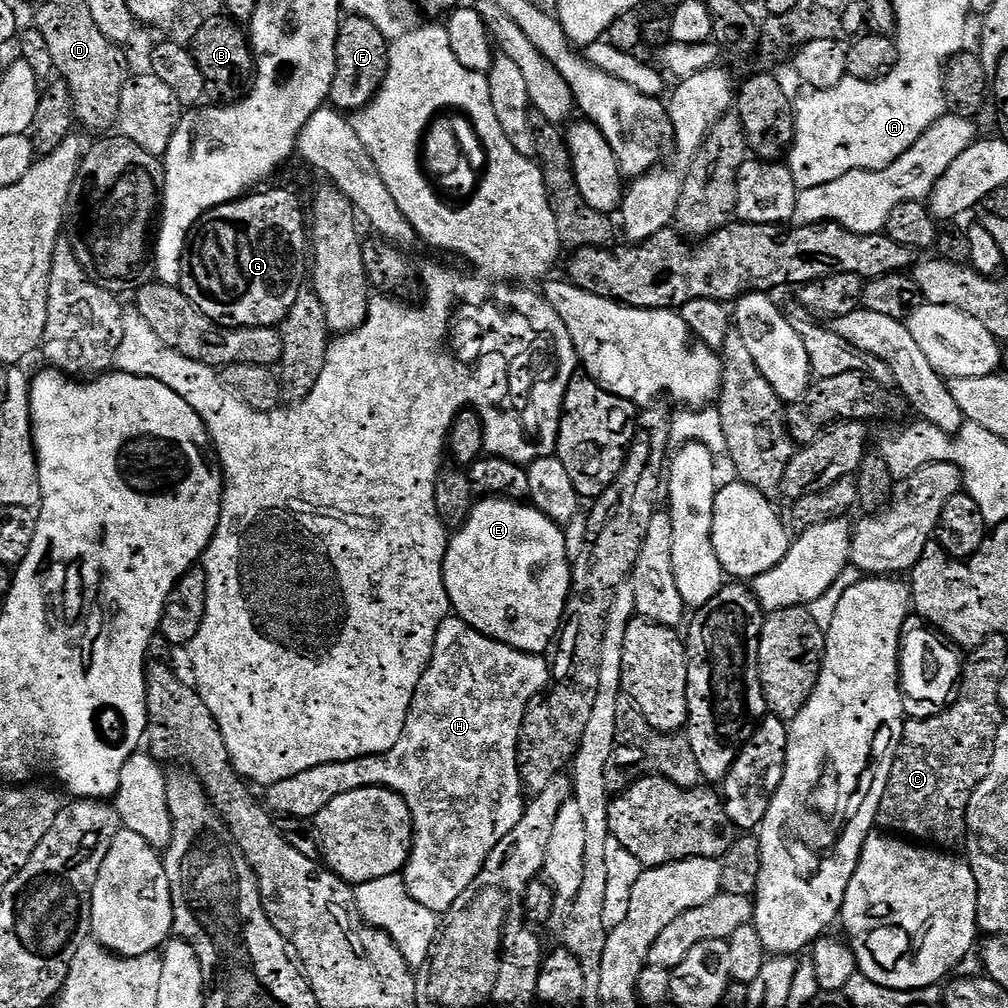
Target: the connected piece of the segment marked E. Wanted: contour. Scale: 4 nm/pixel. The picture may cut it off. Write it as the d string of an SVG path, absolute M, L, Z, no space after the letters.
M484 498L473 507L468 521L448 541L448 553L444 559L444 585L448 591L448 602L451 611L461 620L465 620L471 628L478 630L491 640L497 640L500 644L508 644L519 652L531 652L544 654L553 647L558 633L566 619L568 610L568 591L572 585L572 564L570 552L568 556L568 544L564 541L565 529L554 523L550 517L532 506L531 503L519 504L516 500L504 500L505 498Z

